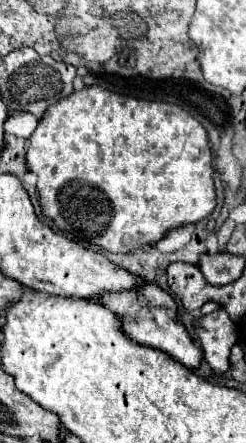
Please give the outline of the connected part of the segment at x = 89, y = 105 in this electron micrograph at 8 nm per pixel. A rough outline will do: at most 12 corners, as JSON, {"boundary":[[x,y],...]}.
{"boundary":[[101,86],[29,138],[43,216],[115,254],[215,208],[175,104]]}

